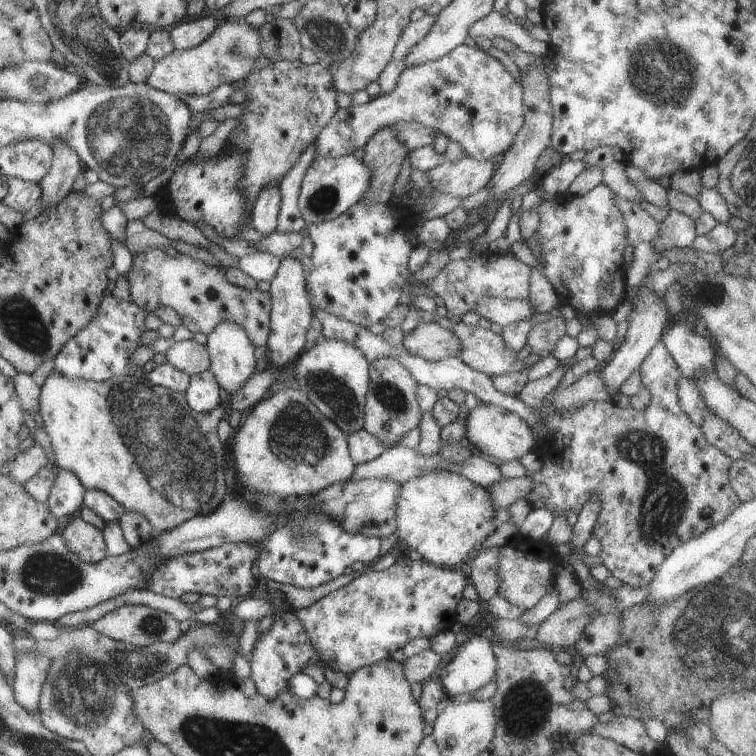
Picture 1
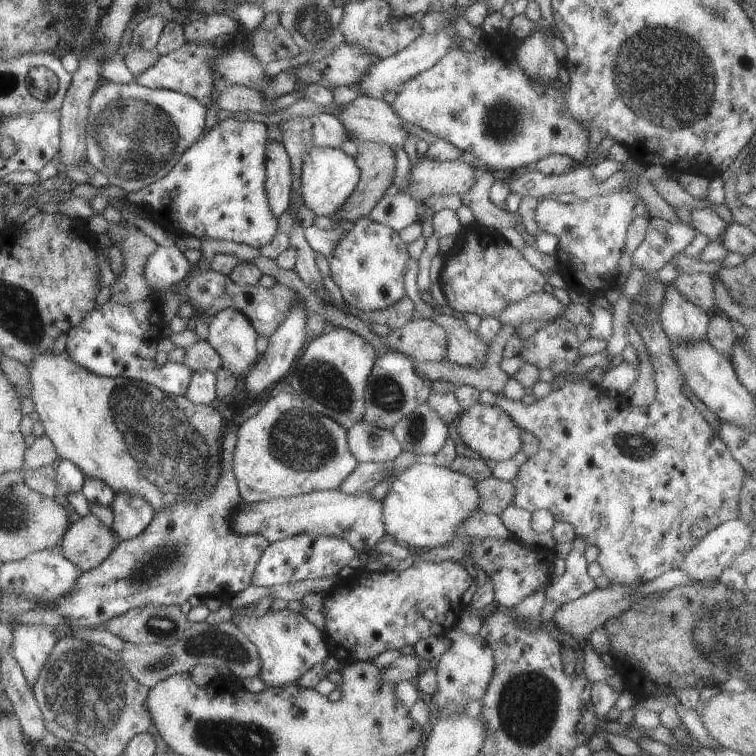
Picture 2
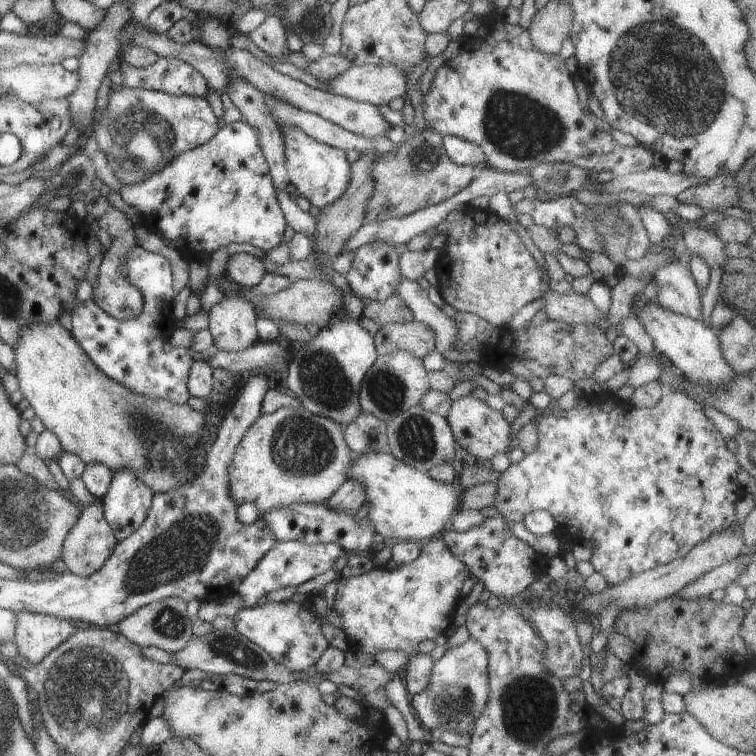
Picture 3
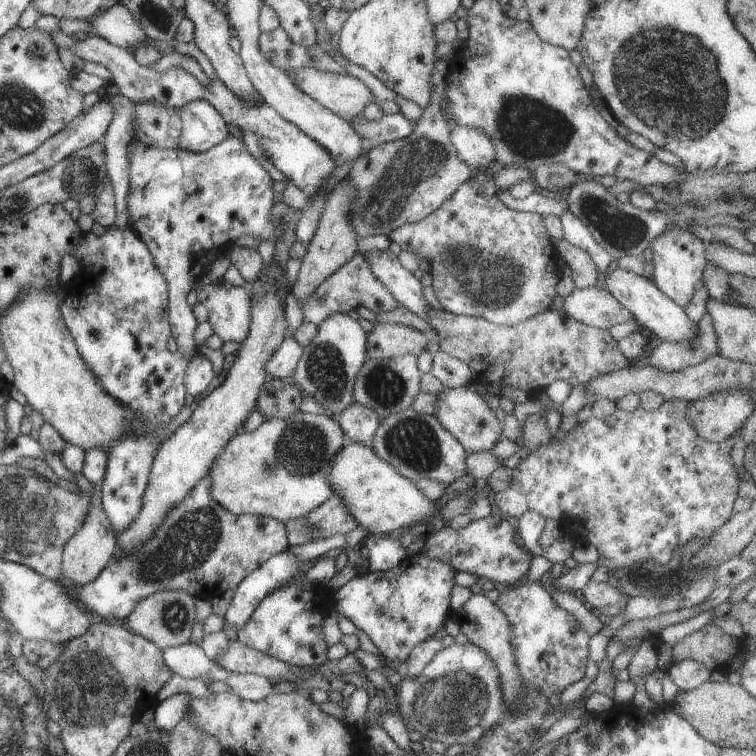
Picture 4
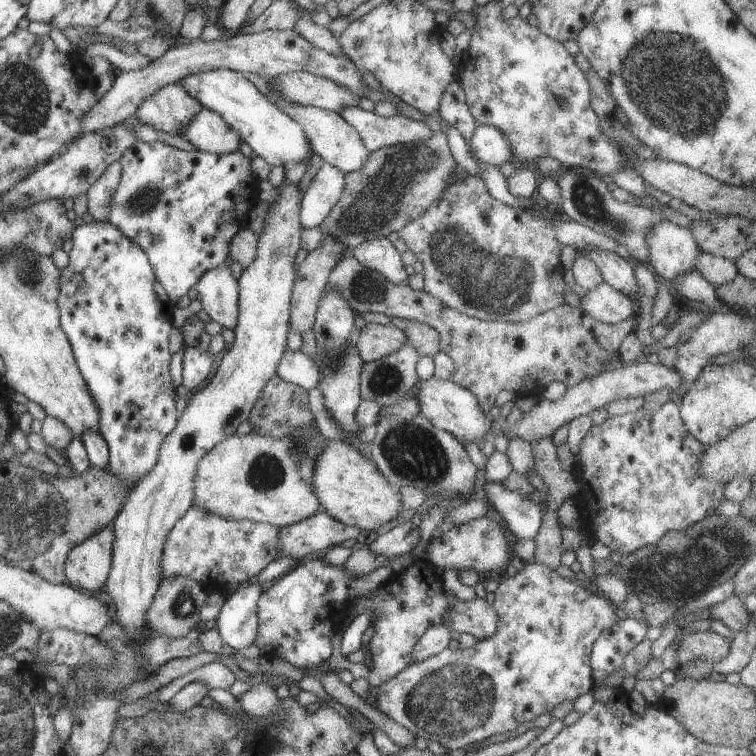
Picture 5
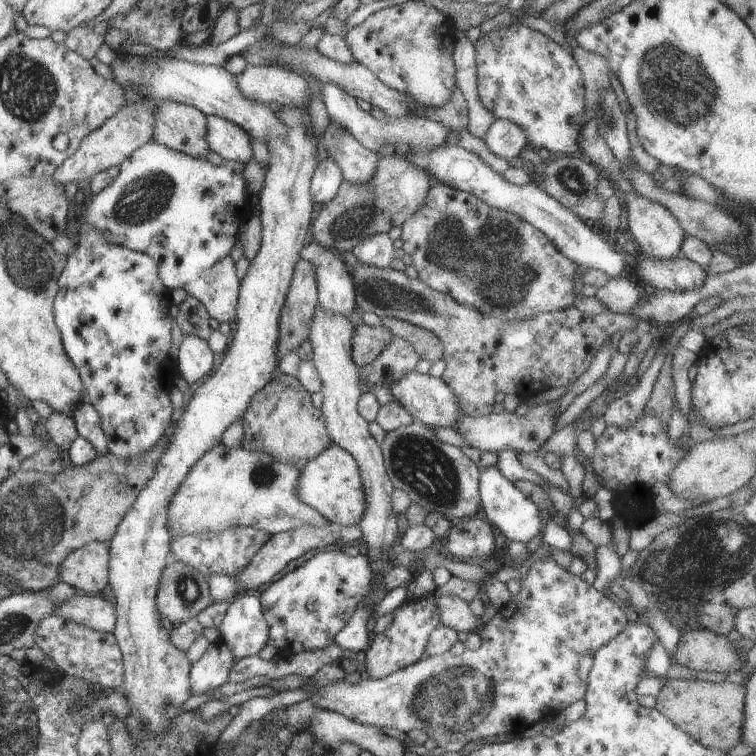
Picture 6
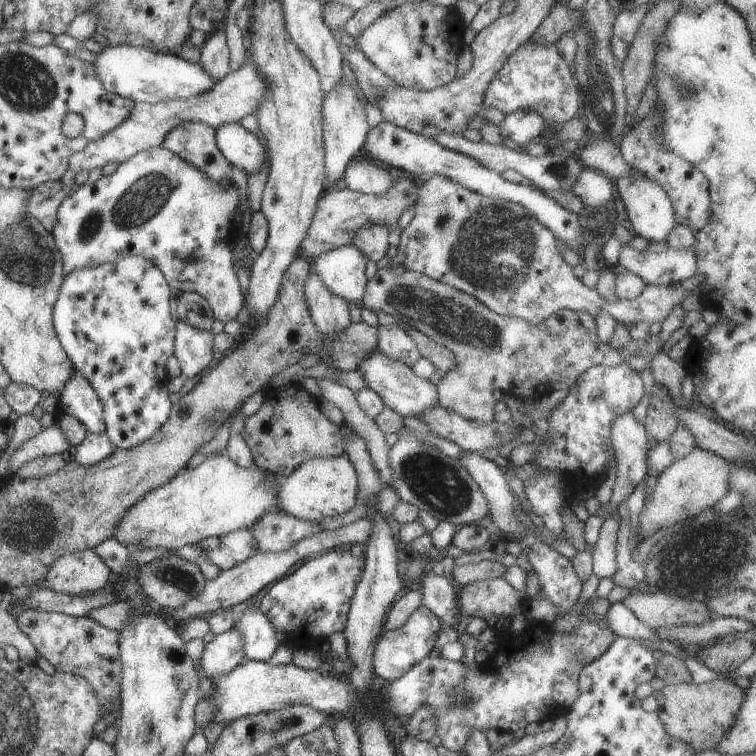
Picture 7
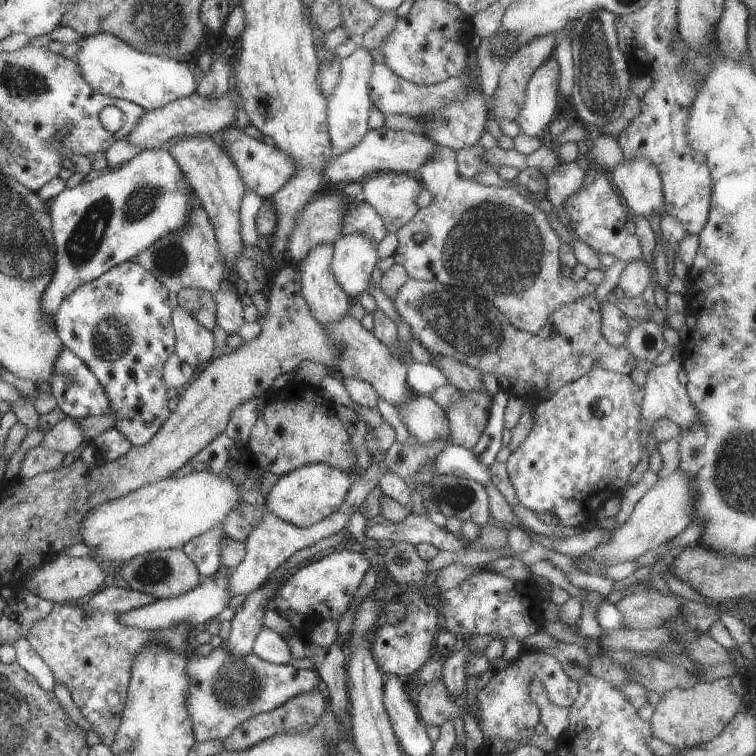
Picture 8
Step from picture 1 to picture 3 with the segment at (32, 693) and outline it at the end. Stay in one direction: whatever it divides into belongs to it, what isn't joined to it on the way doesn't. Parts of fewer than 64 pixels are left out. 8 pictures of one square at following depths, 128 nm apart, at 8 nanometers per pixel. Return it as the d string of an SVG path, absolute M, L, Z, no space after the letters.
M19 611L14 615L17 655L21 655L31 667L77 630L71 621L53 615L33 611Z

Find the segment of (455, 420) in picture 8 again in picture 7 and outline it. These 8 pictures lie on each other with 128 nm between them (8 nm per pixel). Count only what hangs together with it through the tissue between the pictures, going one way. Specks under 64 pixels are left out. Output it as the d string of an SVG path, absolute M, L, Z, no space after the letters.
M378 268L365 284L358 306L401 319L405 325L445 346L455 358L455 368L437 382L438 406L479 424L494 420L495 388L522 401L535 396L539 386L545 392L569 390L591 366L627 364L618 350L599 342L594 318L589 314L563 309L544 322L531 324L493 313L475 298L414 271L393 274L391 269Z

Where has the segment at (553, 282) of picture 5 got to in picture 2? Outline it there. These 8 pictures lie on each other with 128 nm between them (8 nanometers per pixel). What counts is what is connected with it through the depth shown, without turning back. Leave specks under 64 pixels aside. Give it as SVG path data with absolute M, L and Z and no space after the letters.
M473 223L472 227L454 234L453 245L445 253L438 271L437 283L451 310L461 314L473 313L481 319L488 316L497 319L506 305L541 291L547 282L543 274L521 255L521 251L511 247L498 231L489 231Z

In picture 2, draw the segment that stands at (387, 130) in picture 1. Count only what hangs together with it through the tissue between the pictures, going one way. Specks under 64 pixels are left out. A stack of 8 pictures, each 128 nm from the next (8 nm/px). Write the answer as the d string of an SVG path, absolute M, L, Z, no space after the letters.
M371 141L358 142L357 153L353 159L359 169L360 177L351 194L348 194L344 200L343 206L335 211L332 219L336 221L354 222L358 218L364 217L372 208L375 208L386 191L391 189L392 180L398 175L394 163L394 154L389 145L372 143Z

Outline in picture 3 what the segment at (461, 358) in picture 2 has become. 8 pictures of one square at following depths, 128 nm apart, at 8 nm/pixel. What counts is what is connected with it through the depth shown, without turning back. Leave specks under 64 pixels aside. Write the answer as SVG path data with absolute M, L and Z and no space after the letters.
M401 276L392 294L404 300L415 321L427 325L432 330L435 351L441 353L453 348L452 342L456 337L453 321L429 301L427 290L421 288L416 281Z

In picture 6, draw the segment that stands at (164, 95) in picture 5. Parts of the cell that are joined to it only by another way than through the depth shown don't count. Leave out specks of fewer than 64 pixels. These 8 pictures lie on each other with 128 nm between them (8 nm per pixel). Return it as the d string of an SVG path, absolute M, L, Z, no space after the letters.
M173 100L156 102L152 140L193 158L203 159L210 150L205 142L205 115Z

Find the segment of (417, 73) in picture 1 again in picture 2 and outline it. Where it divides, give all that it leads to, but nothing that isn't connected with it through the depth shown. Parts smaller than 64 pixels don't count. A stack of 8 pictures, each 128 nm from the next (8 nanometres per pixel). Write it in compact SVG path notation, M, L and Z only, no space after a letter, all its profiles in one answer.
M507 42L499 44L503 56L493 57L485 49L471 52L459 49L447 51L427 70L405 81L395 100L389 105L400 120L419 126L431 132L437 139L450 142L454 147L473 152L482 168L489 171L521 171L533 166L534 162L547 155L560 154L571 157L577 164L593 166L607 159L606 152L589 150L588 130L584 129L569 113L564 111L561 92L561 77L553 83L544 85L541 81L532 81L516 63L516 56L511 54Z

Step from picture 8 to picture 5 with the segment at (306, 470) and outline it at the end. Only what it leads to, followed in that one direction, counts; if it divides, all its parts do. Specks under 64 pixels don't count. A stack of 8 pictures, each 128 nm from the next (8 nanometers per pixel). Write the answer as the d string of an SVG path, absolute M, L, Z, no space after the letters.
M339 439L327 441L322 451L316 456L312 470L311 490L317 497L321 510L348 527L375 531L385 522L393 518L399 519L403 513L403 509L400 508L398 489L387 482L371 459L366 459L355 447Z

